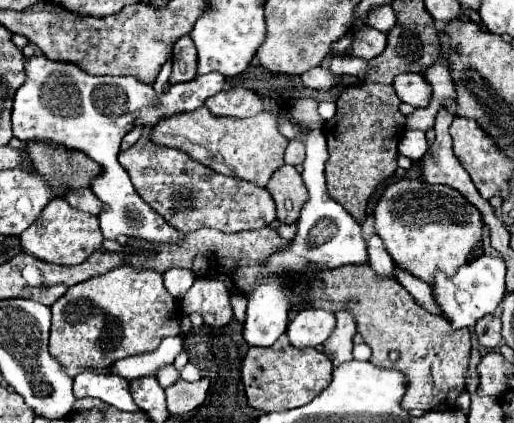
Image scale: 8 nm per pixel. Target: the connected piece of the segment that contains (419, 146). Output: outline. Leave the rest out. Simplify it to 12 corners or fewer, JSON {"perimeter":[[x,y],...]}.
{"perimeter":[[405,131],[399,153],[411,161],[427,151],[423,131]]}

